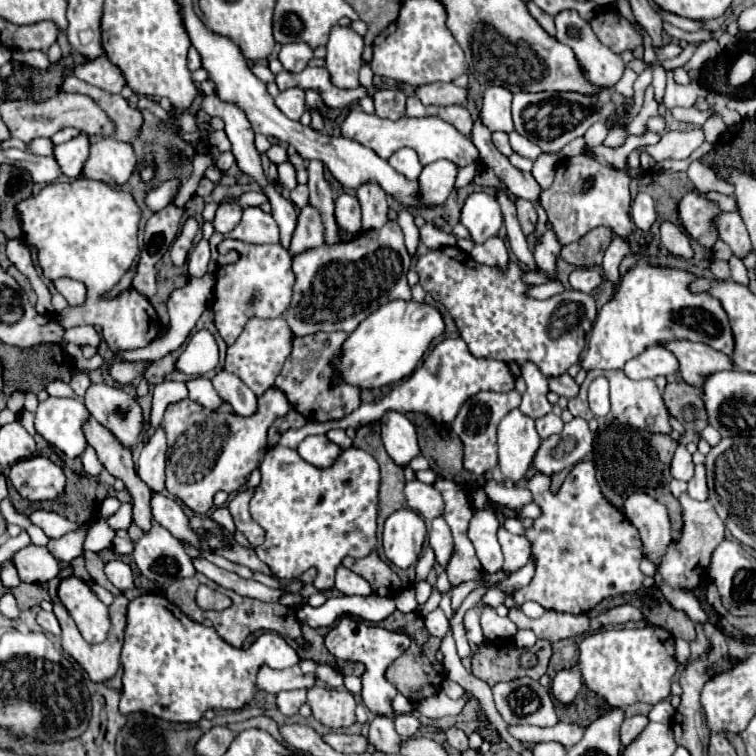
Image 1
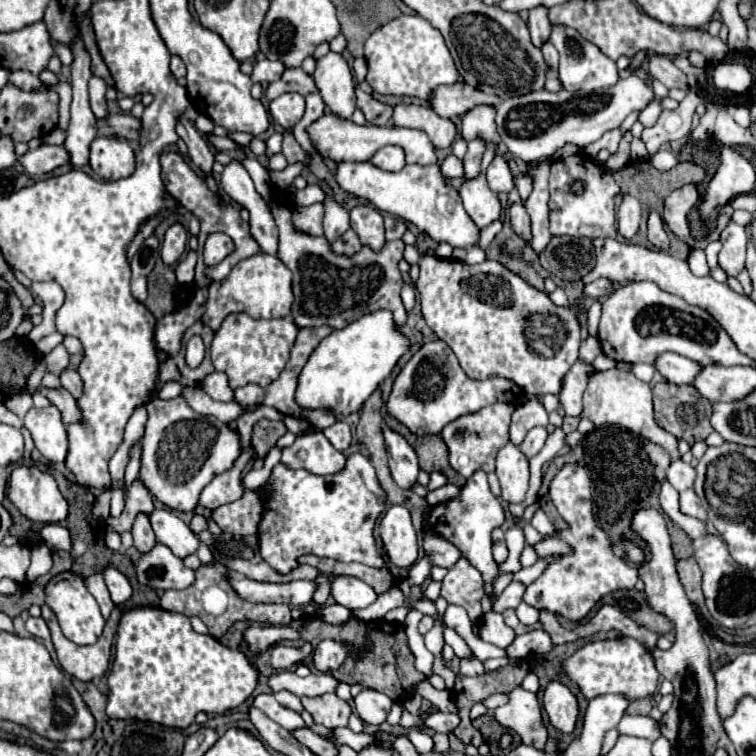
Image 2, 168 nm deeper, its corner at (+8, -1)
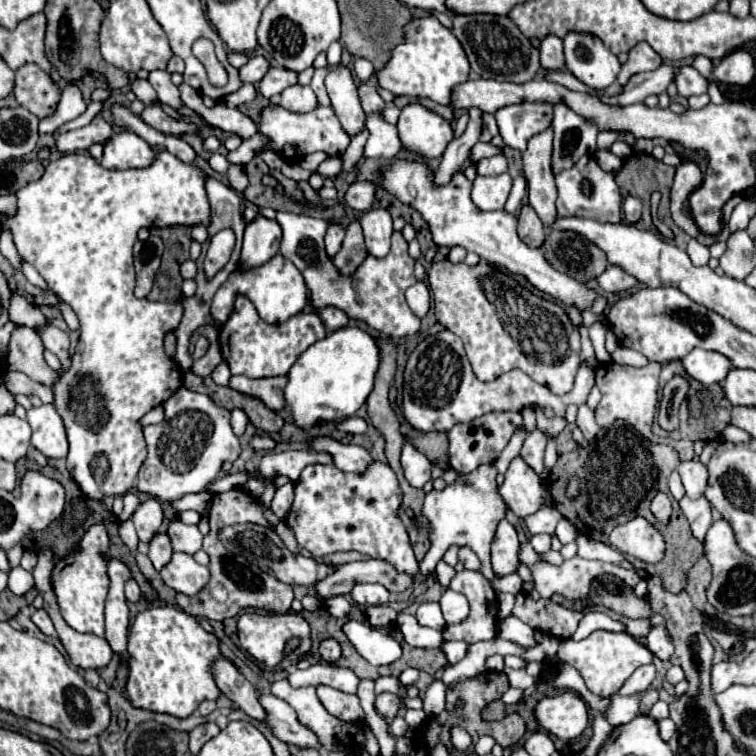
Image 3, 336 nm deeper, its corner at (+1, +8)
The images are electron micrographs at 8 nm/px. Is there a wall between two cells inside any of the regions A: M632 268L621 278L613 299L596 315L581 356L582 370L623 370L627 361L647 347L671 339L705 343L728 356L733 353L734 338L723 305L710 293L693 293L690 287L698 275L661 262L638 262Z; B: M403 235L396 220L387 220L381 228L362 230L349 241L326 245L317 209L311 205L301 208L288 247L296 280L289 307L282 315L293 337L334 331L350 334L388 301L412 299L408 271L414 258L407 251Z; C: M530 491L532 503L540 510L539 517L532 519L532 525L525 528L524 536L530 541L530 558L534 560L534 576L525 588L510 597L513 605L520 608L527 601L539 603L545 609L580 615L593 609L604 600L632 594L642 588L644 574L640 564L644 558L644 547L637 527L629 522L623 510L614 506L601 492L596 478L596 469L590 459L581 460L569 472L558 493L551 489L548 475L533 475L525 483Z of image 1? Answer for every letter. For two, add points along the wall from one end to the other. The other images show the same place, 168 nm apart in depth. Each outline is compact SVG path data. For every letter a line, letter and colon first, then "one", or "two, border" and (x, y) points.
A: one
B: two, border (324, 244), (307, 251), (291, 257)
C: one

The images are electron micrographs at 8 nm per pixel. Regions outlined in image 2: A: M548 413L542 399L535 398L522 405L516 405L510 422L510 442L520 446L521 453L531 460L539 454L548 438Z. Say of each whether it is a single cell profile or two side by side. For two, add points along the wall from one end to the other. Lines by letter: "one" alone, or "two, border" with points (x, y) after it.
A: two, border (544, 428), (542, 426), (533, 427), (524, 436), (520, 445)

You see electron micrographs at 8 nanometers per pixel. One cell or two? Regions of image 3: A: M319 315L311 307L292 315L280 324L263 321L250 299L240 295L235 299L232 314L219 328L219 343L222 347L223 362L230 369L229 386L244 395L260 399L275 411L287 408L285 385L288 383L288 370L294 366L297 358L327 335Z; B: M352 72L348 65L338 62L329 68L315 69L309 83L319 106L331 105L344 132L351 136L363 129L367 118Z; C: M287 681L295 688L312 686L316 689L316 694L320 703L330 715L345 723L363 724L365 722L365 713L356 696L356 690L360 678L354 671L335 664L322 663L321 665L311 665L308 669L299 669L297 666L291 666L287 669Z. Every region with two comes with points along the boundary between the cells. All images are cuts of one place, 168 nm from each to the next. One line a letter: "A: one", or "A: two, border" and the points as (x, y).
A: two, border (286, 375), (264, 376), (260, 378), (251, 378), (243, 374), (231, 376)
B: two, border (329, 68), (324, 78), (324, 86), (330, 104)
C: two, border (315, 688), (320, 684), (325, 684), (344, 692), (355, 694)

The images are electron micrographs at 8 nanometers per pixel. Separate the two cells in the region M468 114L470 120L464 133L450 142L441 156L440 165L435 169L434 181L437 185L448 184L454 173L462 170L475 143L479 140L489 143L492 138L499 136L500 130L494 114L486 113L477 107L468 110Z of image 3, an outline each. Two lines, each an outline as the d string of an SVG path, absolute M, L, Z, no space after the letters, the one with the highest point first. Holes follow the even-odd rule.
M477 107L468 110L470 120L464 133L450 142L441 156L440 165L435 169L434 181L437 185L448 184L454 173L460 172L464 167L472 146L479 141L482 133L483 113L485 112Z
M483 113L483 129L479 140L483 143L492 142L492 138L499 136L500 130L496 124L494 114Z

